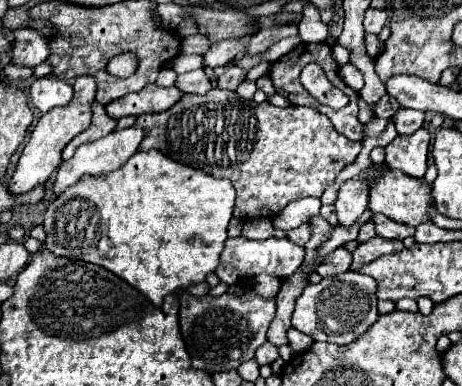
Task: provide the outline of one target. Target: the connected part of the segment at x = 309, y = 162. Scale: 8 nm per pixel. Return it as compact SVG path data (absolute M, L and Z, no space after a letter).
M211 88L205 96L183 94L169 110L139 116L135 126L149 130L141 150L155 148L181 164L199 166L215 178L229 178L237 190L235 216L241 220L275 216L289 202L305 196L319 198L325 184L333 184L337 174L361 152L361 142L343 138L315 108L249 104L237 92L221 88Z

